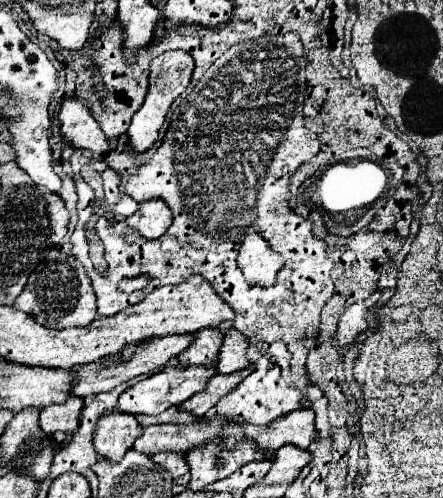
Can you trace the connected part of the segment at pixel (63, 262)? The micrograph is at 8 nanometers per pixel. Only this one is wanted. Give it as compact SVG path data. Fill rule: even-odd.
M53 249L49 257L31 273L27 287L17 297L13 307L35 317L37 323L49 329L87 327L87 323L97 317L95 293L91 289L91 279L85 273L85 267L71 253L63 253L57 249Z

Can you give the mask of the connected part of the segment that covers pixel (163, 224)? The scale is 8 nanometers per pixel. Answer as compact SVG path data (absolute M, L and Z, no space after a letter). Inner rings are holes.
M149 199L139 203L139 209L127 217L127 225L135 227L145 239L159 239L171 225L173 213L163 199Z

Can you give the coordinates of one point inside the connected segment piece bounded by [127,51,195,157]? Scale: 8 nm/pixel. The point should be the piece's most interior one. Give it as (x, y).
(170, 73)

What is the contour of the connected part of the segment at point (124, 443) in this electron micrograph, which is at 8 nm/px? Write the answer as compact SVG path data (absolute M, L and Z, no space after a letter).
M107 411L101 415L95 435L93 435L93 447L99 457L117 461L129 451L135 443L135 439L141 435L143 427L137 423L133 415L127 415L123 411Z

